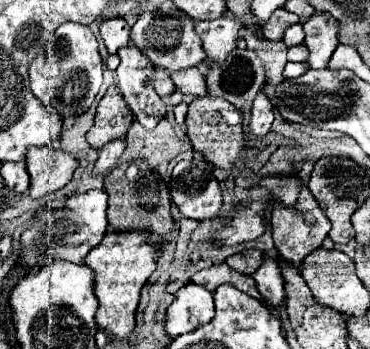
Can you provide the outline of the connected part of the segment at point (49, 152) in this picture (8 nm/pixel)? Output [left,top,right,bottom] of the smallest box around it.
[26,146,78,200]

